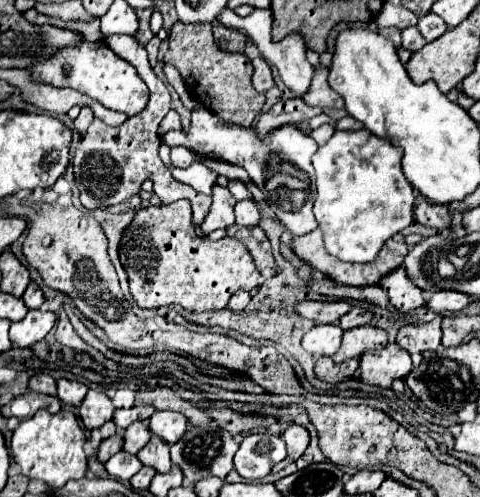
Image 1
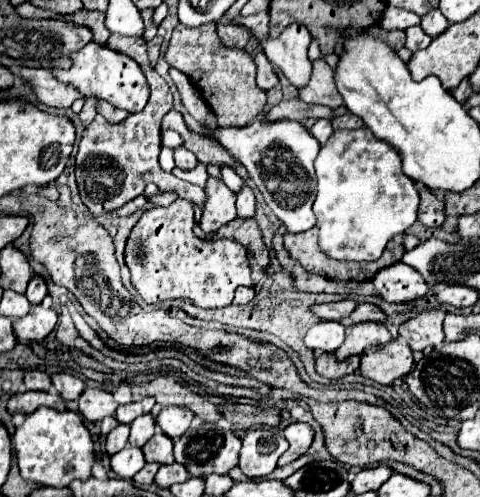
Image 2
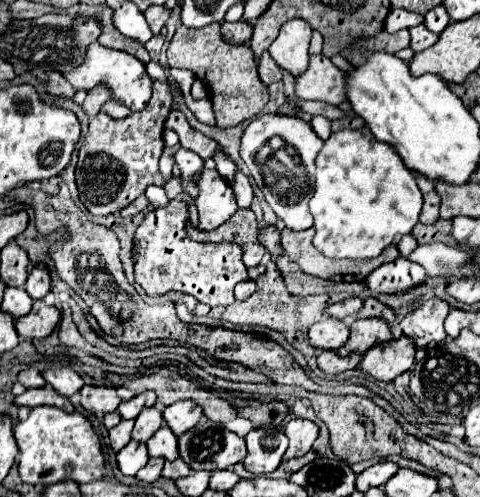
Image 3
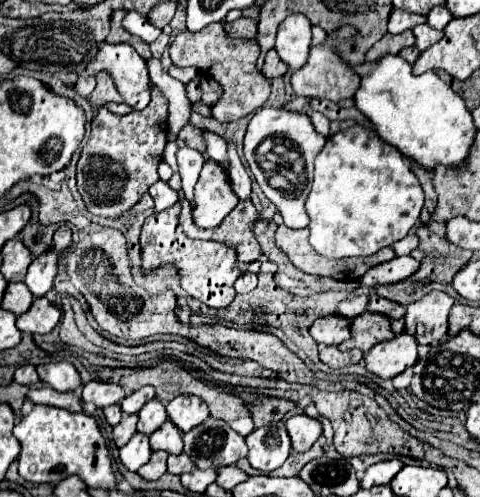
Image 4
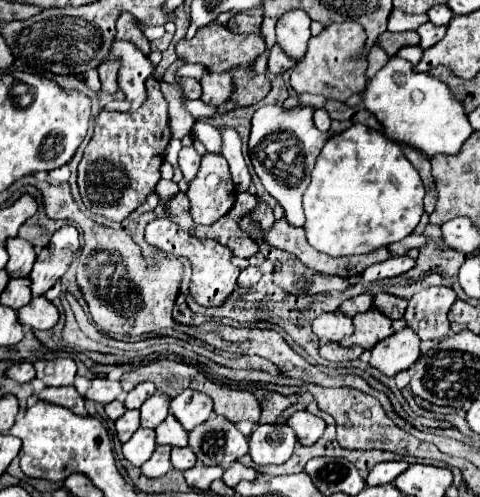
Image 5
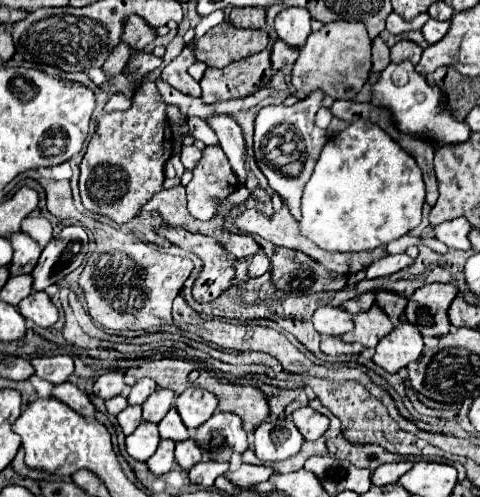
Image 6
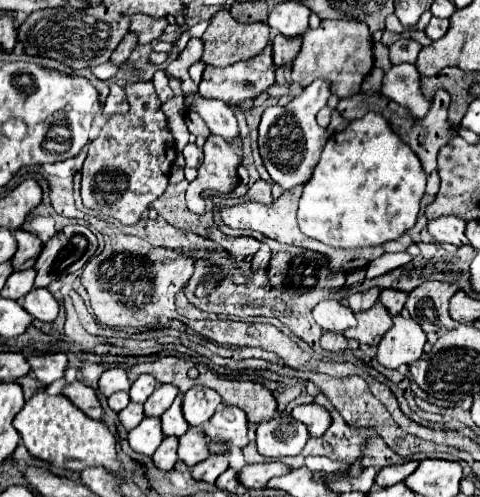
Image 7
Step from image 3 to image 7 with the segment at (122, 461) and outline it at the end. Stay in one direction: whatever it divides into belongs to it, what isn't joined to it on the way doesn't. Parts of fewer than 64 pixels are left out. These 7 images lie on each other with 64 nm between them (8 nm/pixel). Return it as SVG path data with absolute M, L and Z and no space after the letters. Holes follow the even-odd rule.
M144 418L134 430L128 432L130 448L144 456L152 456L162 440L164 434L160 432L160 418Z

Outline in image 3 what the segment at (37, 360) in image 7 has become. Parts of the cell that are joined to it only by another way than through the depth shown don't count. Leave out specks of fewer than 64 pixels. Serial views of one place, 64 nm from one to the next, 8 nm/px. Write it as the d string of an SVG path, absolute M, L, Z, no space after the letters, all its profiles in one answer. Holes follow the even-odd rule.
M54 366L42 372L42 376L46 378L46 382L60 392L62 396L70 398L72 394L80 392L80 388L84 386L84 380L70 368L70 366Z

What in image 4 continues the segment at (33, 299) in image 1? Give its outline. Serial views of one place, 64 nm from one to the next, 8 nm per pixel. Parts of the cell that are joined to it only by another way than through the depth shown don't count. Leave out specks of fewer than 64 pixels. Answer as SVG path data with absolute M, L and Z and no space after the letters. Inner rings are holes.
M56 238L56 248L52 248L50 252L46 252L44 256L36 258L30 268L28 268L28 274L26 274L26 286L28 290L32 292L34 298L42 298L48 290L52 290L52 284L54 284L54 276L56 276L56 270L58 270L58 260L62 256L62 252L68 248L70 240L66 238Z

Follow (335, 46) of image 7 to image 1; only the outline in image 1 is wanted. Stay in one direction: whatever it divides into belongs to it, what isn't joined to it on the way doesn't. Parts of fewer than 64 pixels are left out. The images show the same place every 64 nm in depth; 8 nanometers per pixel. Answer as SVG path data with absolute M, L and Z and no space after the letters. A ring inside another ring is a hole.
M328 68L316 70L312 78L312 88L308 90L308 96L304 96L304 102L308 106L320 106L320 108L344 108L342 96L332 92L332 88L328 88L326 76L328 76Z

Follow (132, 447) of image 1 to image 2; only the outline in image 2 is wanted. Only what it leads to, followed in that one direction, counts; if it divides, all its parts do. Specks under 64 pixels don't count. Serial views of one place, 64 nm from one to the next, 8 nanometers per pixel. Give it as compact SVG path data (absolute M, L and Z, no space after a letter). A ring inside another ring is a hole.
M140 416L130 424L130 438L128 444L130 446L144 446L156 432L156 424L154 424L154 416Z

